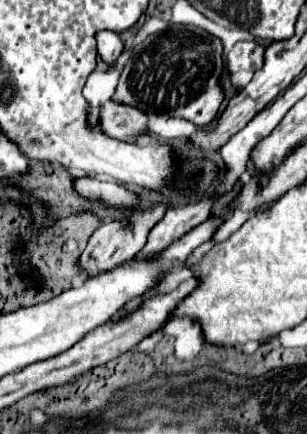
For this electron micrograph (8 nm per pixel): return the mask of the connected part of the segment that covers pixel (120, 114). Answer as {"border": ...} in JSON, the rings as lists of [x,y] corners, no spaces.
{"border":[[[109,100],[101,108],[101,128],[117,140],[135,142],[147,134],[147,116],[133,106]]]}

